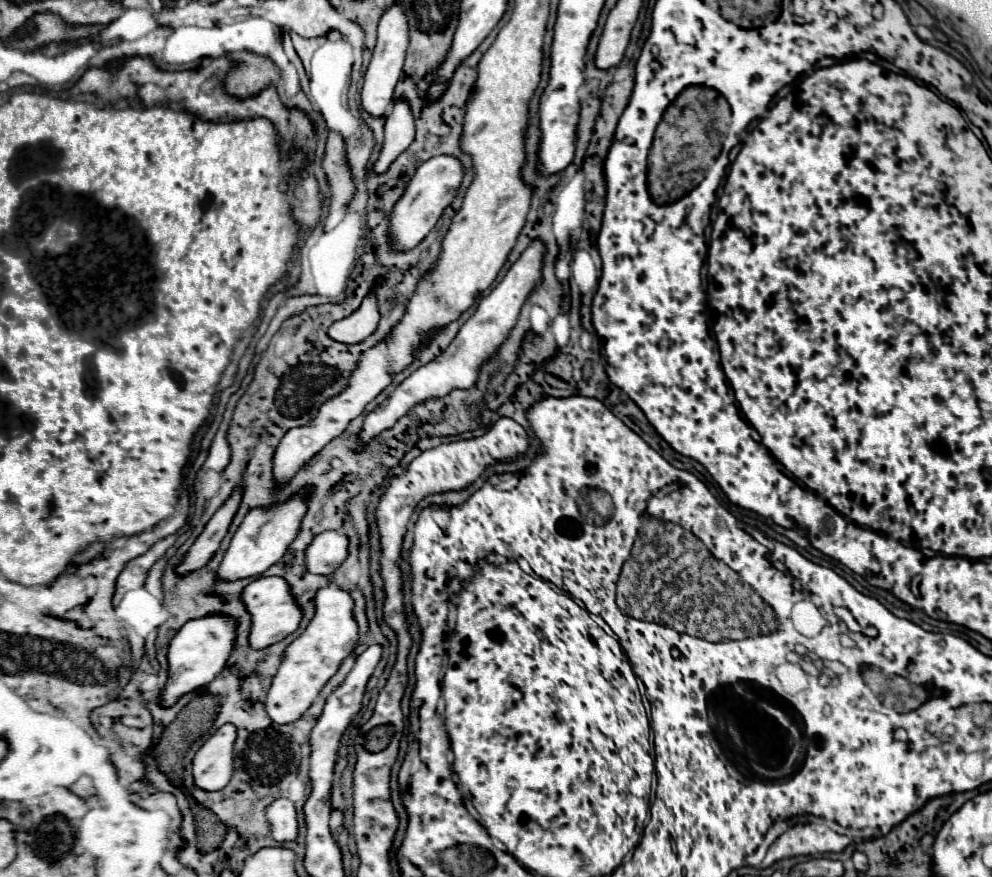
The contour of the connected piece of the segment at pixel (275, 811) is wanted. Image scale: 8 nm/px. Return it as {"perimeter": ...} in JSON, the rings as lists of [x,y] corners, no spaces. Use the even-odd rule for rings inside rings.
{"perimeter":[[[276,798],[266,808],[266,820],[272,830],[272,838],[276,842],[288,842],[296,840],[298,836],[298,822],[296,822],[296,810],[294,804],[286,798]]]}

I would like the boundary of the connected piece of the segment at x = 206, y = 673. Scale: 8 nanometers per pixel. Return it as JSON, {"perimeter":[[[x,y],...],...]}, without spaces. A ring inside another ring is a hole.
{"perimeter":[[[204,616],[198,620],[186,622],[168,646],[168,654],[166,654],[168,656],[168,680],[160,694],[158,704],[162,708],[172,708],[182,696],[190,692],[198,692],[206,684],[210,684],[216,678],[216,674],[224,668],[232,652],[234,634],[236,634],[236,624],[230,616]]]}

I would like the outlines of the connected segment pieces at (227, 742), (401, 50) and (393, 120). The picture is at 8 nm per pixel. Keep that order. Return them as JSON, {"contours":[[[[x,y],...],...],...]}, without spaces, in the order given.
{"contours":[[[[224,724],[218,728],[192,758],[194,786],[206,792],[222,790],[232,778],[232,754],[234,754],[236,726]]],[[[394,4],[390,6],[378,24],[378,44],[374,48],[374,56],[372,62],[366,70],[364,76],[364,88],[362,88],[362,108],[374,116],[374,118],[382,118],[386,116],[392,100],[394,100],[394,88],[398,84],[398,78],[402,74],[402,66],[404,66],[404,54],[408,48],[408,20],[402,12],[402,6]]],[[[398,100],[392,104],[390,114],[386,116],[384,144],[372,170],[376,174],[388,172],[390,164],[412,144],[412,140],[414,140],[414,118],[410,106],[404,100]]]]}

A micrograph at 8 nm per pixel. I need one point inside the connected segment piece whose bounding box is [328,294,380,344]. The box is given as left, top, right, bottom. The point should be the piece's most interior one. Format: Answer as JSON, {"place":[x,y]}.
{"place":[363,322]}

